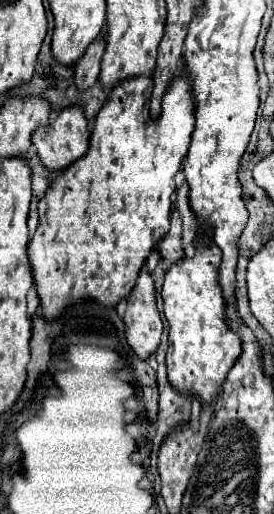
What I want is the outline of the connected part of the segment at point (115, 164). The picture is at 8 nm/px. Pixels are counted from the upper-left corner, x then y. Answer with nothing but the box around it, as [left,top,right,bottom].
[28,68,196,320]

